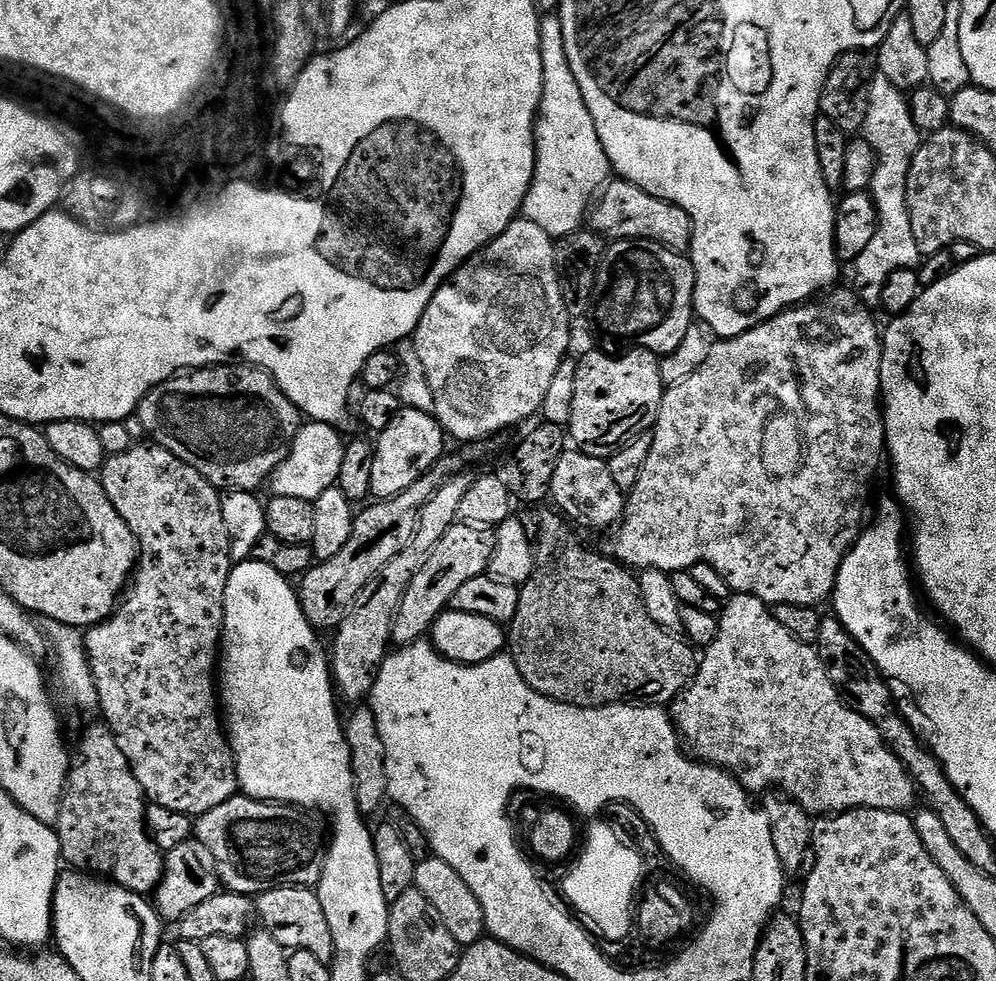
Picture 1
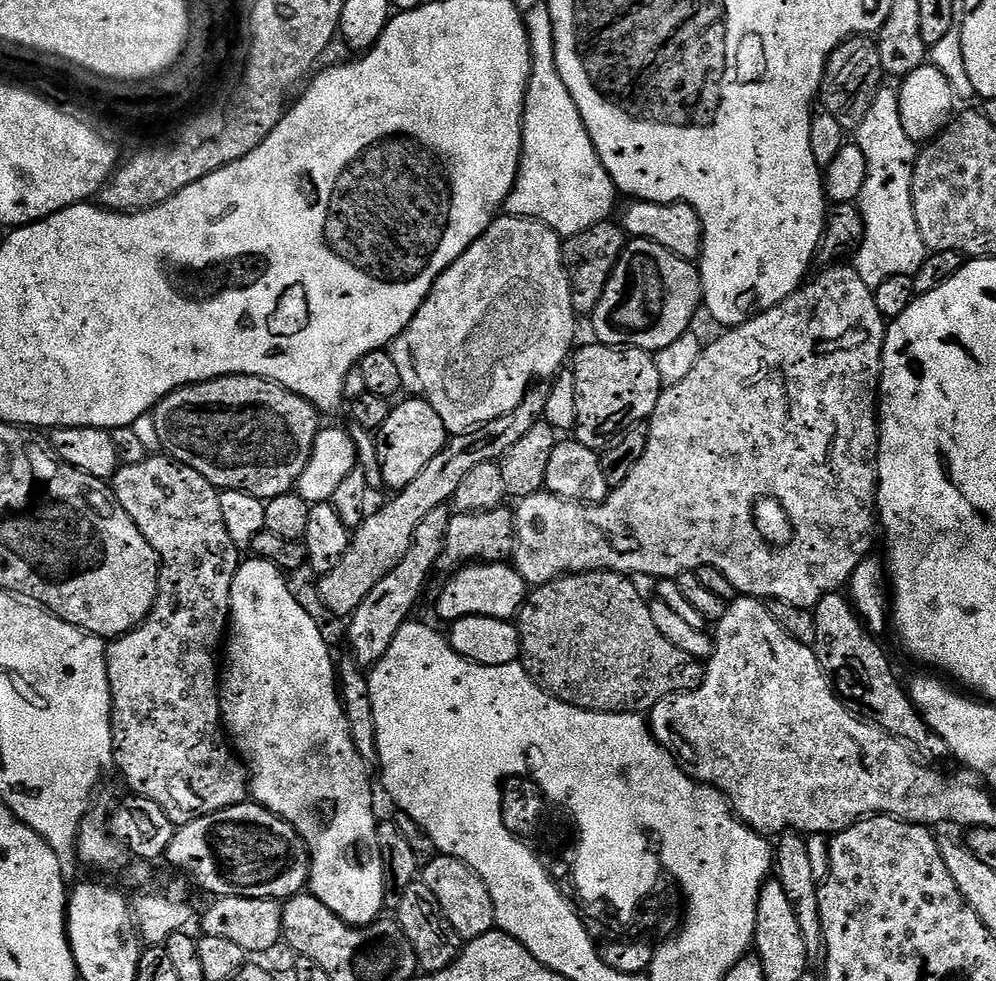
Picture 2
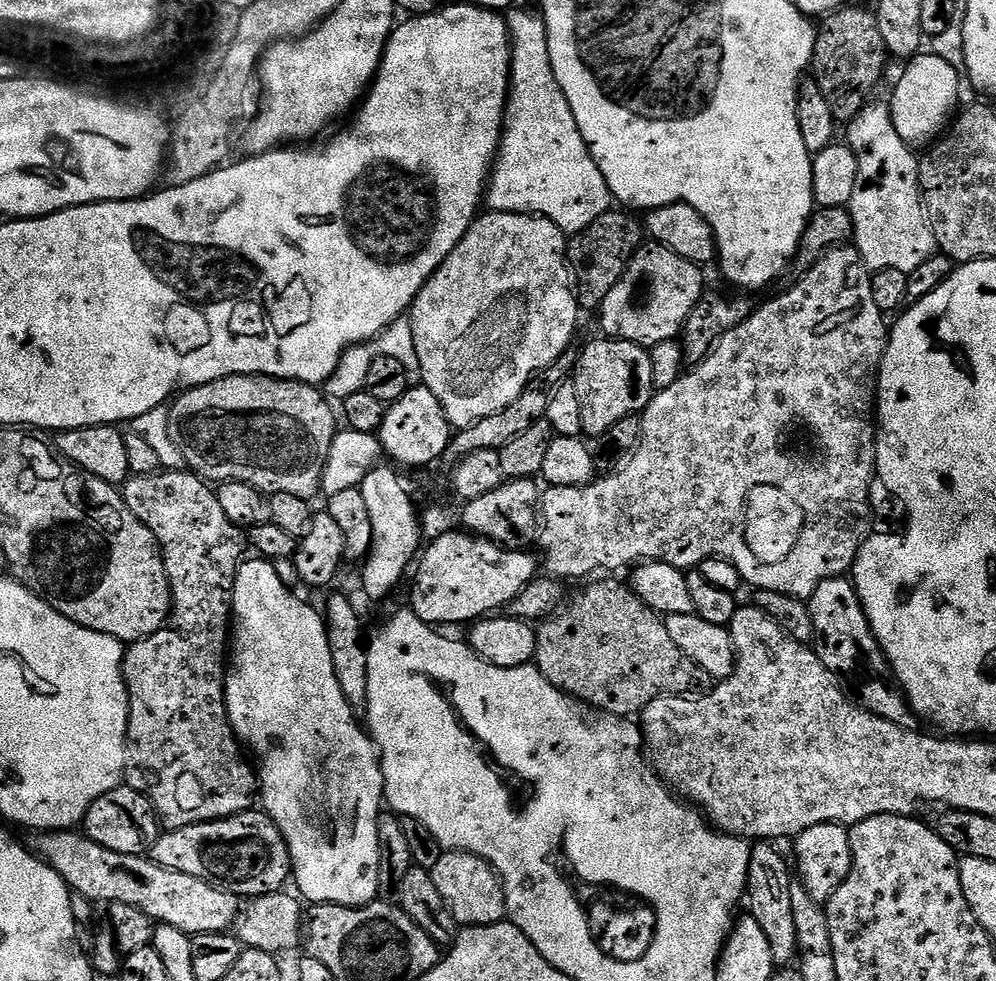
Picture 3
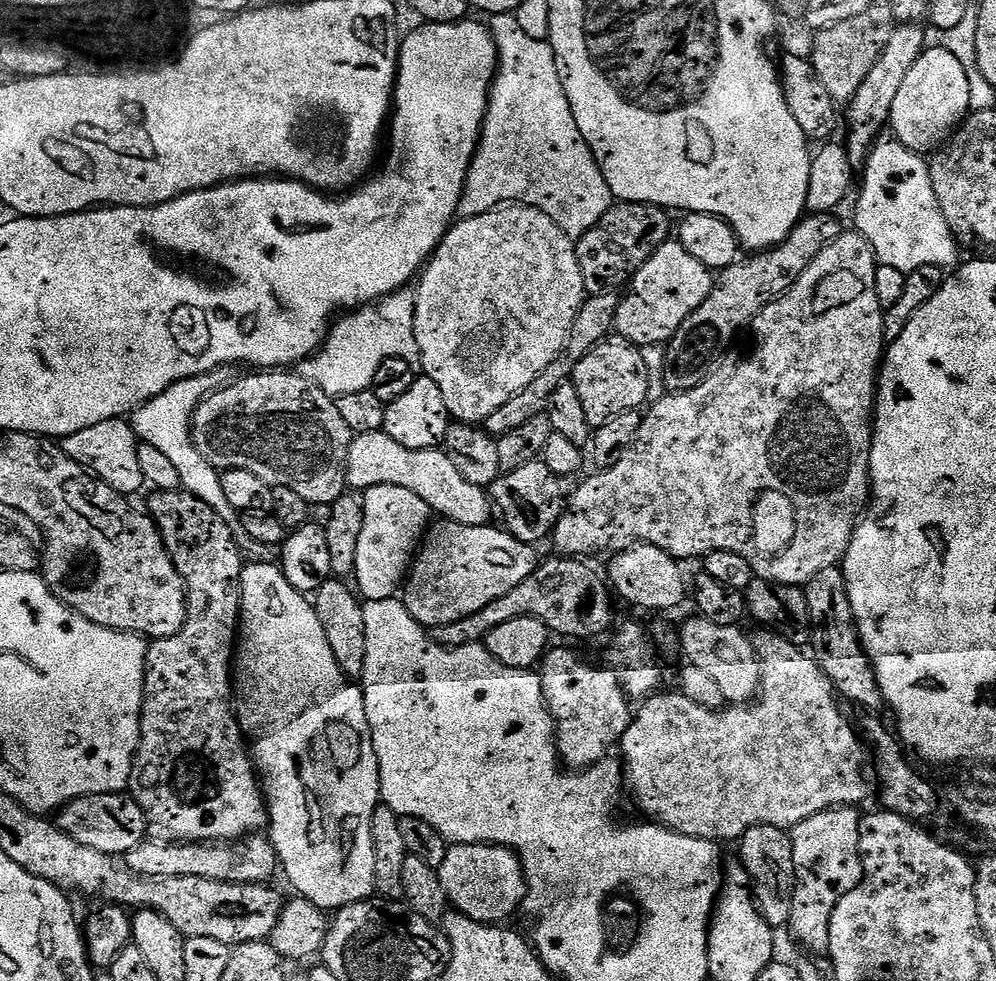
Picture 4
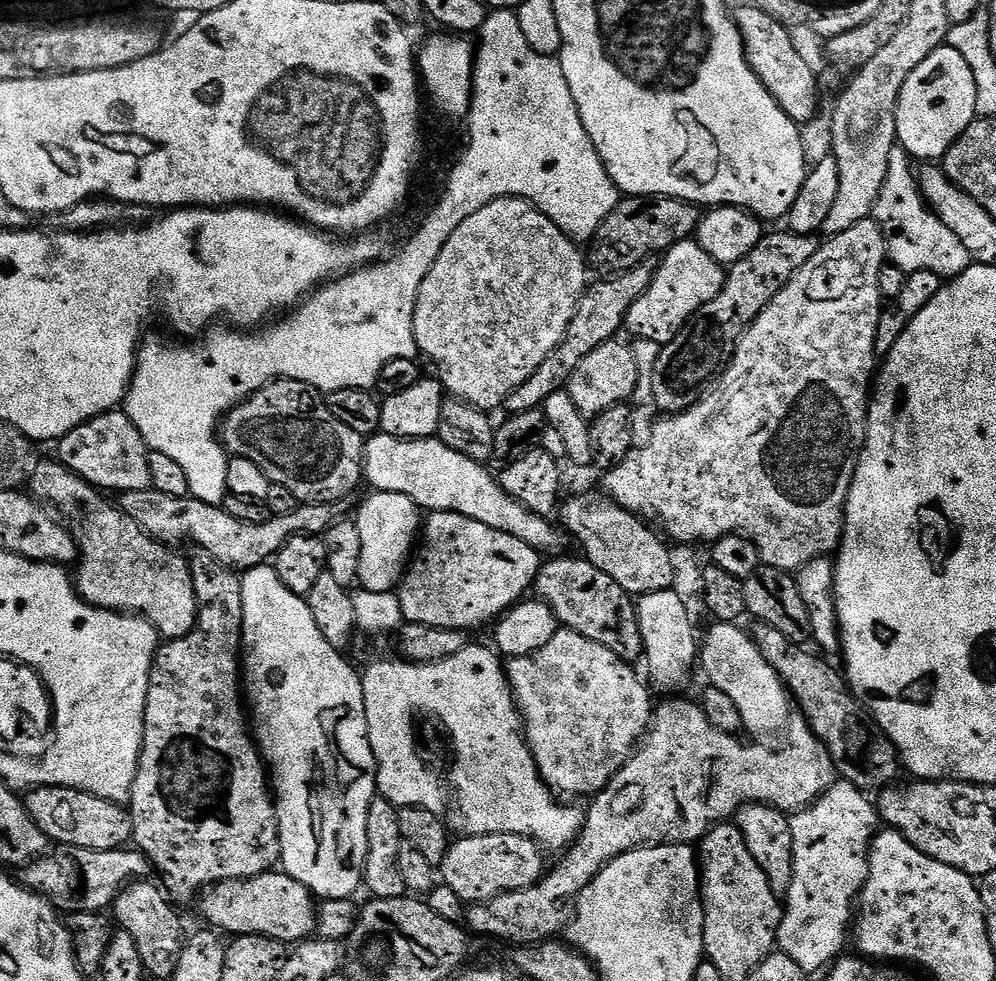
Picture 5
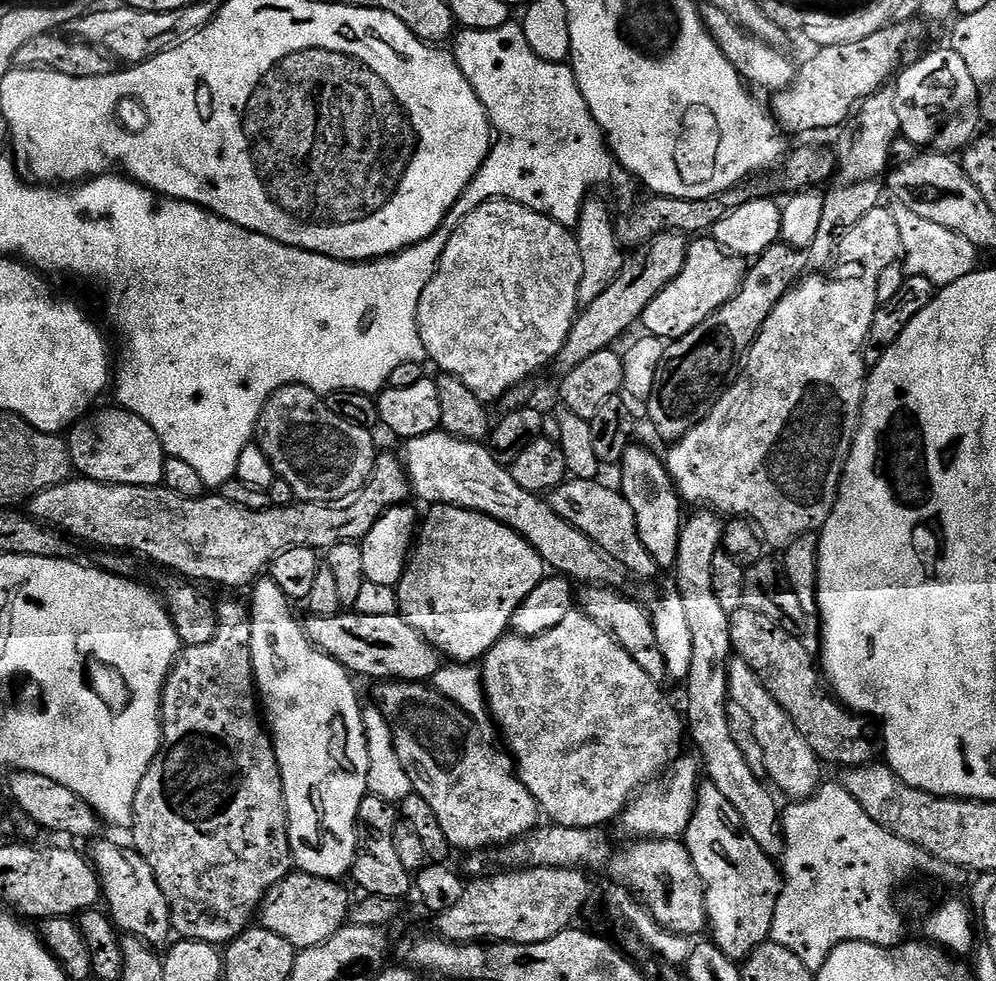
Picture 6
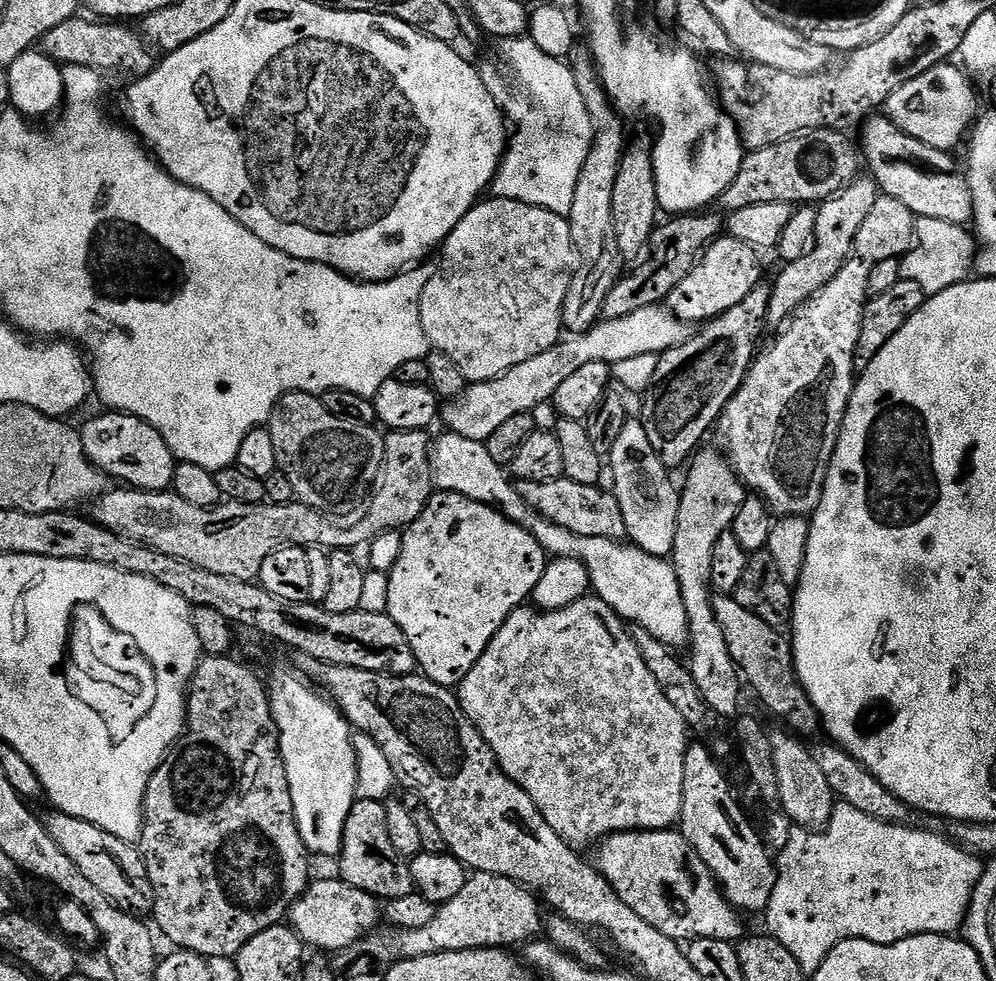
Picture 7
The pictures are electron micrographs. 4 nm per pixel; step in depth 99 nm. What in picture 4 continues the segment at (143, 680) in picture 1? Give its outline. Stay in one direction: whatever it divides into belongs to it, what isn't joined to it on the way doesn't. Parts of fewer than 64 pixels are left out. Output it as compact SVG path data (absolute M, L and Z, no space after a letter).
M183 490L175 492L153 491L148 500L147 515L156 522L156 528L160 531L162 542L178 570L178 574L184 579L184 588L188 591L188 613L186 622L178 634L170 638L151 641L146 654L144 666L144 701L140 711L140 741L136 747L136 757L132 760L132 776L128 779L130 796L136 800L138 806L145 814L147 831L155 839L169 842L215 842L218 840L239 840L246 836L259 833L260 828L269 823L268 806L262 791L262 781L254 767L254 761L250 755L246 737L240 730L240 723L236 720L234 707L234 649L238 644L238 629L240 626L240 575L244 573L246 559L240 553L238 545L232 541L233 525L227 524L221 516L214 514L206 502L194 498L194 494Z

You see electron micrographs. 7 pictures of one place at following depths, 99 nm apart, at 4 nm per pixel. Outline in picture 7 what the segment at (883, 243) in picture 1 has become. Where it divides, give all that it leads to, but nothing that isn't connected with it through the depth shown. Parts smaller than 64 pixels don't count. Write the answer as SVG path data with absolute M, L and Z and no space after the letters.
M922 216L916 222L916 243L900 260L900 279L918 282L925 297L929 297L964 283L973 275L975 266L976 237L965 225Z

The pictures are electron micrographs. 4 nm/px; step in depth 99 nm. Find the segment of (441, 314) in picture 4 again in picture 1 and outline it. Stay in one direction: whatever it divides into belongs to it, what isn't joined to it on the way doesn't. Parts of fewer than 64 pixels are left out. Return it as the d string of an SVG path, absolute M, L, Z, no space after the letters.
M523 218L513 220L512 224L498 238L491 240L482 251L476 252L469 260L464 261L430 298L430 306L422 314L414 333L414 343L418 362L422 362L422 370L426 374L426 382L430 382L430 390L434 394L434 415L440 422L441 428L449 437L459 442L479 442L495 437L495 432L504 432L532 415L539 413L544 406L546 390L554 379L554 374L569 355L568 343L572 340L570 317L560 289L560 275L556 272L556 240L542 226Z

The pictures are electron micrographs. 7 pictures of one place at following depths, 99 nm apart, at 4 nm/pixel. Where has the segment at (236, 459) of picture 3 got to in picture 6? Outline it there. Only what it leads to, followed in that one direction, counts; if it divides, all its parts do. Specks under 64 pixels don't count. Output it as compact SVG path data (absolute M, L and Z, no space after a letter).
M287 384L273 392L254 425L255 443L266 454L277 477L290 482L290 490L294 490L296 500L329 506L355 496L370 478L378 455L378 447L372 441L372 435L369 429L354 426L354 422L346 422L346 418L338 418L338 414L327 408L325 397L321 393L301 384Z

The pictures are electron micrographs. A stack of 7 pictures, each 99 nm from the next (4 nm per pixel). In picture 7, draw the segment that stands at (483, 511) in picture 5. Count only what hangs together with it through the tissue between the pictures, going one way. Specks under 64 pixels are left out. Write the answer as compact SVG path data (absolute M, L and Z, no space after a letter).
M448 432L430 448L432 483L441 492L457 492L483 504L493 505L537 540L549 557L578 558L586 566L592 579L591 591L606 602L621 620L636 628L644 628L654 638L673 650L683 649L688 642L688 618L682 602L682 590L671 563L663 556L655 556L637 548L631 542L611 540L605 536L583 536L558 526L536 512L518 494L509 473L494 458L490 458L487 443Z

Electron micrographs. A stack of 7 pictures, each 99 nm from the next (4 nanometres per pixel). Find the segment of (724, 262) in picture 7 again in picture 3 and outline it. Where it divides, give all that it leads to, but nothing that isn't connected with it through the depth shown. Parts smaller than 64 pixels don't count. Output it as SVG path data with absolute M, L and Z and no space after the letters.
M655 242L641 243L630 258L622 278L600 304L600 328L605 337L641 344L651 349L658 342L675 340L683 333L684 323L705 295L704 276L699 267Z

